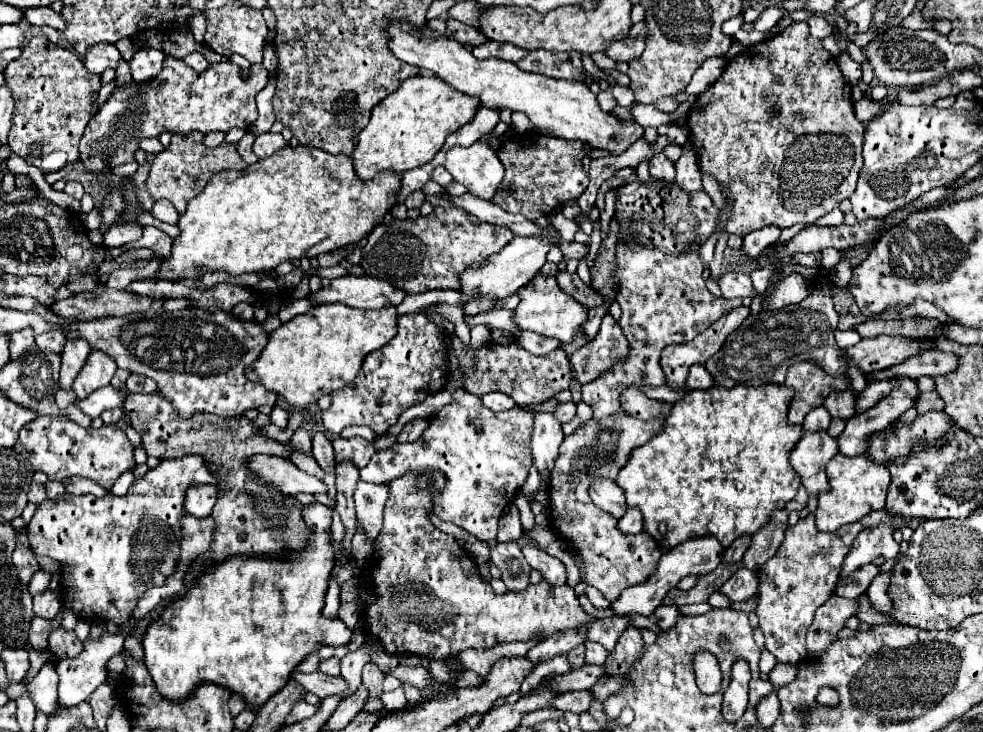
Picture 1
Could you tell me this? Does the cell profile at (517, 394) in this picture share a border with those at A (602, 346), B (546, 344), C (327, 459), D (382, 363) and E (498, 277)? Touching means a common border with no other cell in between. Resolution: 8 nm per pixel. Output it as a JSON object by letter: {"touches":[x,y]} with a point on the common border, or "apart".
{"A":{"touches":[570,367]},"B":{"touches":[531,352]},"C":"apart","D":{"touches":[446,344]},"E":"apart"}

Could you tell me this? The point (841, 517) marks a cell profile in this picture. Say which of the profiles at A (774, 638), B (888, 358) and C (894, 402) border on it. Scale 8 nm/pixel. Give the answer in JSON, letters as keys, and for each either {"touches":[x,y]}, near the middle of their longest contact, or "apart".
{"A":{"touches":[835,529]},"B":"apart","C":{"touches":[851,456]}}

